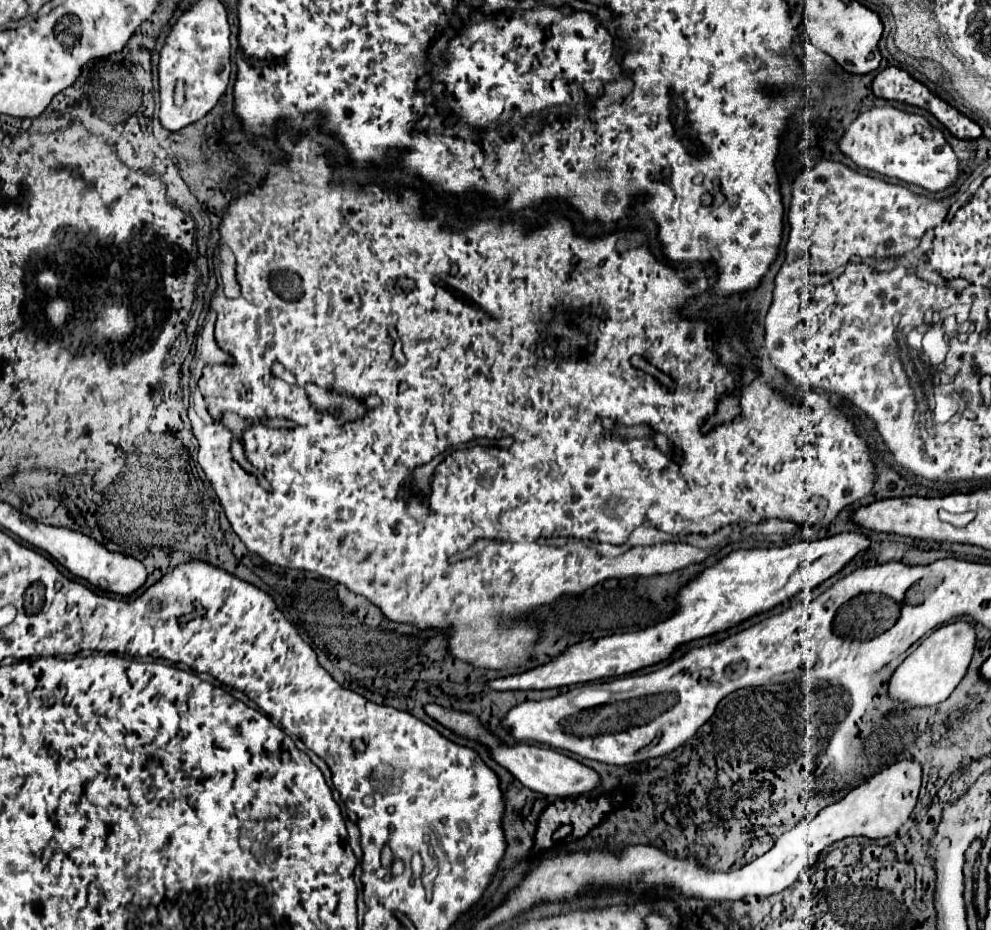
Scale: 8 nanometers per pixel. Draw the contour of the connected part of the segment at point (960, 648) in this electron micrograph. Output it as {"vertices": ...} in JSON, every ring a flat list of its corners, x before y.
{"vertices":[[957,620,933,630,915,652,911,652,893,672,887,688,887,696,909,708,929,708,941,704,957,688,967,672,971,654,975,648,975,630,971,624]]}

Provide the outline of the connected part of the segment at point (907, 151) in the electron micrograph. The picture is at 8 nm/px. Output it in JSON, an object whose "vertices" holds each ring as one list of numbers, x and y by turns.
{"vertices":[[879,106,867,110,859,114,857,120,845,130,839,148,861,168,875,170,881,176,899,178,903,182,927,188,929,192,939,192,957,180,959,176,957,156,953,154,951,146,943,138,941,130,933,128,931,140,925,140,921,134,917,134,915,126,921,120,925,122,923,116,907,114,893,106]]}

